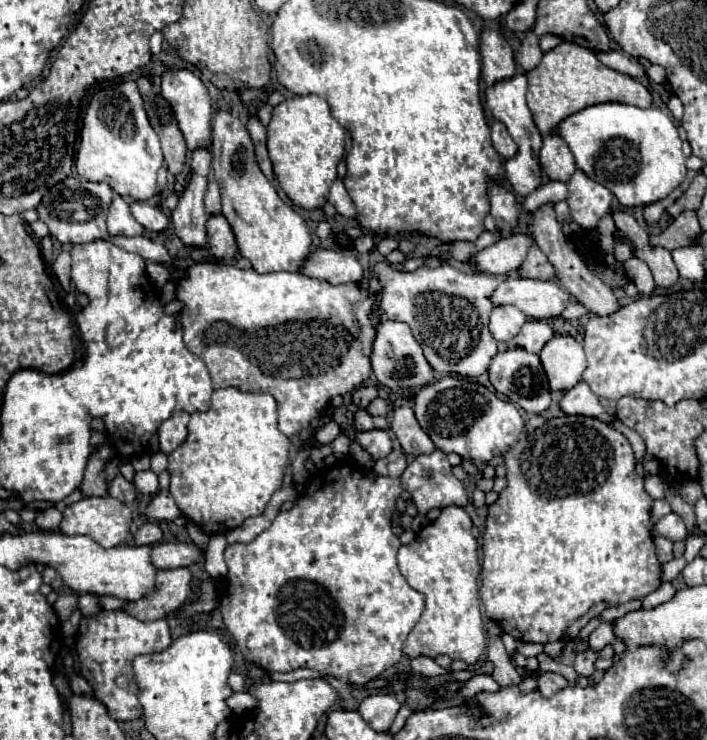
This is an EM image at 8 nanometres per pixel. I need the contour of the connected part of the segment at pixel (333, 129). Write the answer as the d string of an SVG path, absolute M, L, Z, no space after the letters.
M316 95L294 97L274 107L268 125L268 151L274 175L288 199L302 209L320 209L328 201L328 191L338 177L336 167L344 157L346 131L330 115L330 107Z

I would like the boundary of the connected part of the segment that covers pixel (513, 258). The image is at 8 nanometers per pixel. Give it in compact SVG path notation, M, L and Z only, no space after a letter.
M512 233L502 237L498 243L482 249L472 257L472 267L490 275L508 275L518 271L530 245L534 245L534 237L528 233Z

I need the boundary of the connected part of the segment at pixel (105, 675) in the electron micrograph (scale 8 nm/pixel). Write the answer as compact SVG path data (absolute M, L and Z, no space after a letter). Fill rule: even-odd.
M100 611L96 617L82 619L76 651L80 659L80 673L94 689L94 695L106 705L110 717L114 721L130 721L142 717L142 705L138 701L138 687L132 673L132 661L136 655L142 653L158 653L172 643L166 619L158 621L138 621L130 617L126 611ZM126 675L128 687L118 689L116 677Z

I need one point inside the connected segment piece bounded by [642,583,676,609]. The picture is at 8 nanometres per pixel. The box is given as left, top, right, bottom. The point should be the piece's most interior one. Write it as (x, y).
(665, 592)

